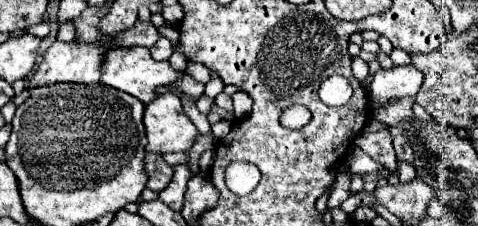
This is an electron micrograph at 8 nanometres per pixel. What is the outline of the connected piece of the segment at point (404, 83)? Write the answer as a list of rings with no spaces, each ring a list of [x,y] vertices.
[[[402,65],[392,69],[378,69],[372,79],[372,97],[386,103],[392,97],[416,97],[420,91],[422,75],[414,65]]]

